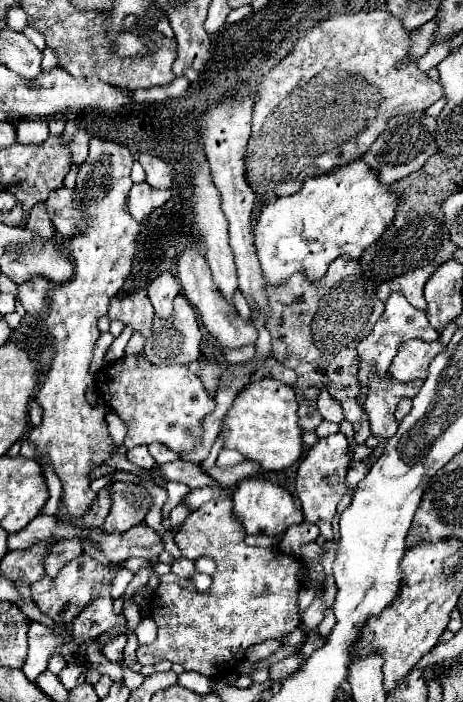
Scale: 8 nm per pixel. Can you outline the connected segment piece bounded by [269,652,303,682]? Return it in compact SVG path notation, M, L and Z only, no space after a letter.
M295 652L295 654L291 654L291 656L287 656L287 658L271 664L271 668L269 668L271 680L273 680L273 682L275 682L275 680L281 680L281 678L285 678L287 674L291 674L293 670L297 670L297 666L301 664L301 660L303 660L303 654L301 654L301 652Z

